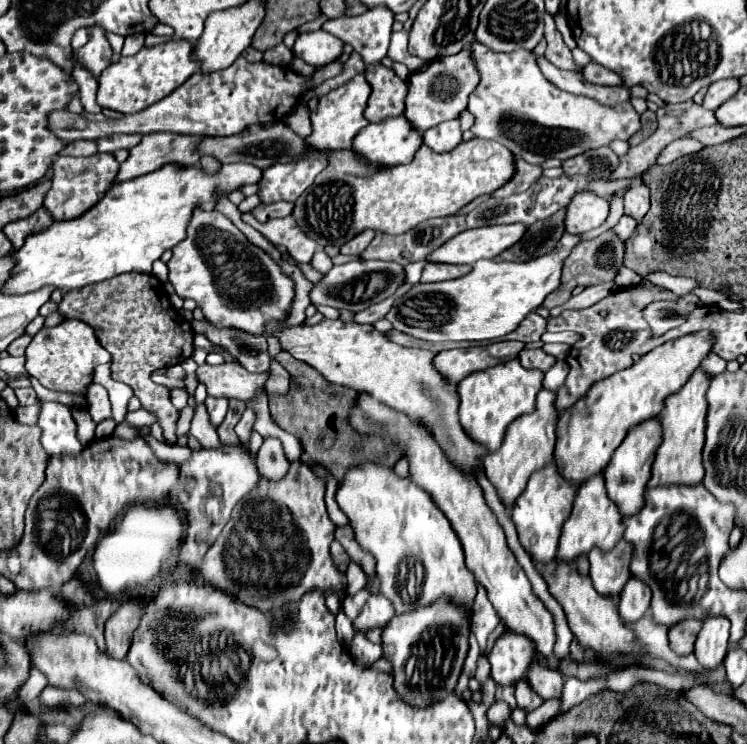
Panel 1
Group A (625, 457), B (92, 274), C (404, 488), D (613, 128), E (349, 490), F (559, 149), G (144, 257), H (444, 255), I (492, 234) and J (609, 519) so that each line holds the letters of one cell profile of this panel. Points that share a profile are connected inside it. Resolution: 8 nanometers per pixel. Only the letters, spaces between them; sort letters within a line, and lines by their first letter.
A
B G
C E
D F
H I
J

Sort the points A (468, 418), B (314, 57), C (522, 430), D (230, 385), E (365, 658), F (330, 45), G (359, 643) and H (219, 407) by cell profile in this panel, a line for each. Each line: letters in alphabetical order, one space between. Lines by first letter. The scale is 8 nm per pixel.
A
B F
C
D
E G
H

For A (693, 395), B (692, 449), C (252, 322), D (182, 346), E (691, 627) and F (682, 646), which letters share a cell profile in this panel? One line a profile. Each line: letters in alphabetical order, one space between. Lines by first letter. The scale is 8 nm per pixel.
A B
C
D
E F

